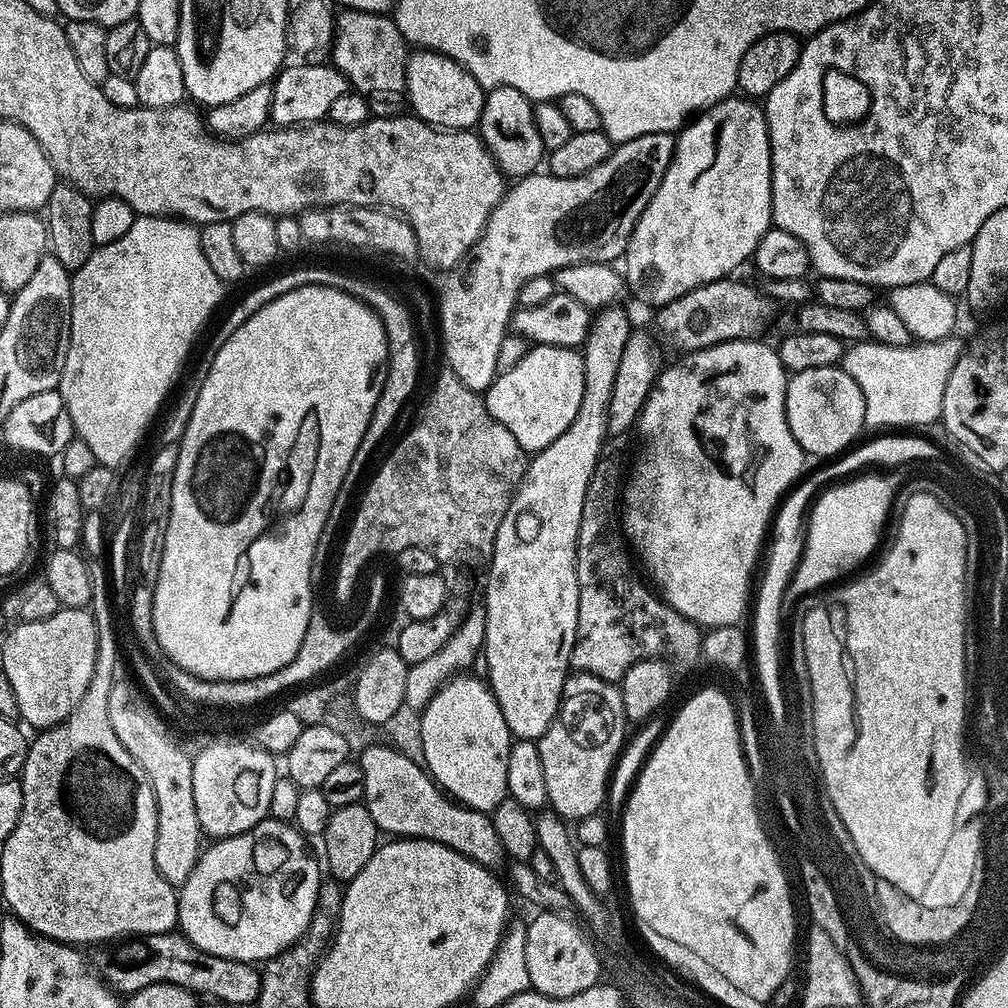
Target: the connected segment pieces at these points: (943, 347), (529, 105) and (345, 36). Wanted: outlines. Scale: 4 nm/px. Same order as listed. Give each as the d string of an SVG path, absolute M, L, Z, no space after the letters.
M958 336L942 339L938 344L920 342L914 346L869 341L856 344L849 351L847 349L840 360L840 367L862 390L866 402L865 429L878 434L885 430L906 430L910 424L926 425L928 420L923 414L927 404L936 402L938 406L943 405L945 384L966 345Z
M510 86L487 89L478 135L483 141L484 149L492 156L493 163L505 177L523 178L531 176L541 167L546 156L546 149L542 142L534 119L534 104Z
M341 11L334 20L331 52L337 70L345 72L349 82L352 83L349 85L358 86L365 97L403 93L404 65L408 63L410 52L404 37L396 28L395 19L364 12Z

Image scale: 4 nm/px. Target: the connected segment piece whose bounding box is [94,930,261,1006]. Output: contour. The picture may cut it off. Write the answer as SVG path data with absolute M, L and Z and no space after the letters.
M179 931L128 938L123 942L113 943L109 948L112 948L109 952L97 954L96 964L94 960L94 968L100 980L107 982L108 972L124 972L124 976L132 976L132 984L116 984L111 990L113 993L118 994L122 988L135 988L138 991L151 984L173 984L189 989L201 997L213 996L224 1004L246 1006L259 1001L261 978L255 965L206 954L198 950L198 946L190 943Z

